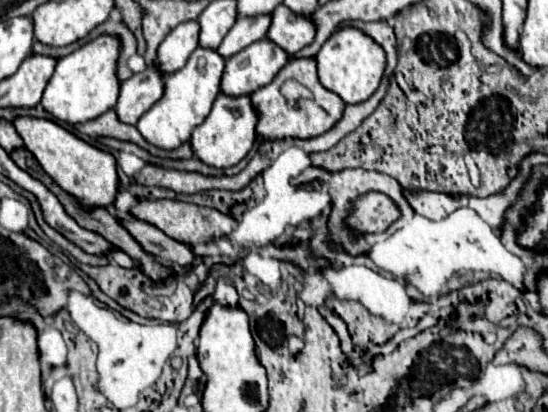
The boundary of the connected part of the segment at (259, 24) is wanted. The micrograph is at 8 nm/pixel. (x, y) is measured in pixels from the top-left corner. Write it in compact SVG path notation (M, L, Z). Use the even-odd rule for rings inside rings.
M254 16L254 18L238 18L230 32L224 36L222 44L218 46L218 54L228 60L230 56L238 54L246 46L266 38L266 30L270 26L270 16Z

